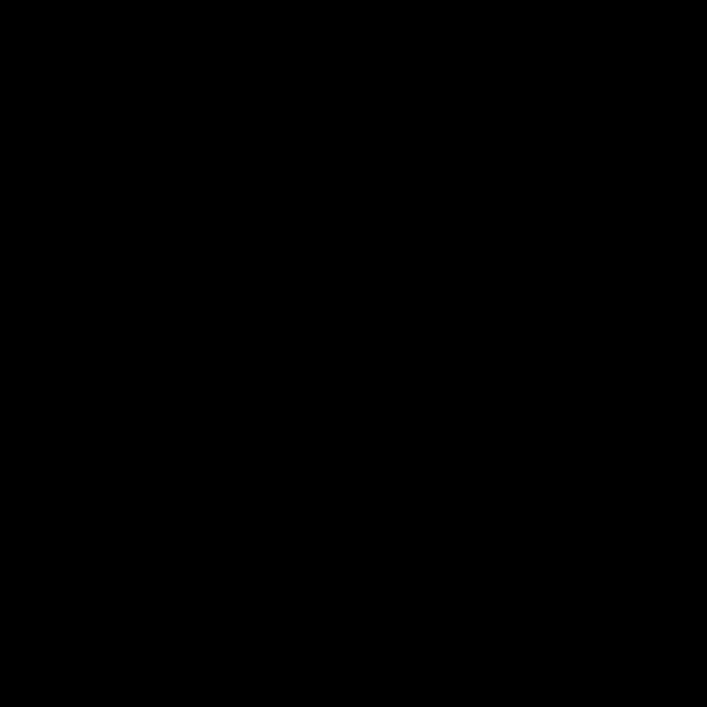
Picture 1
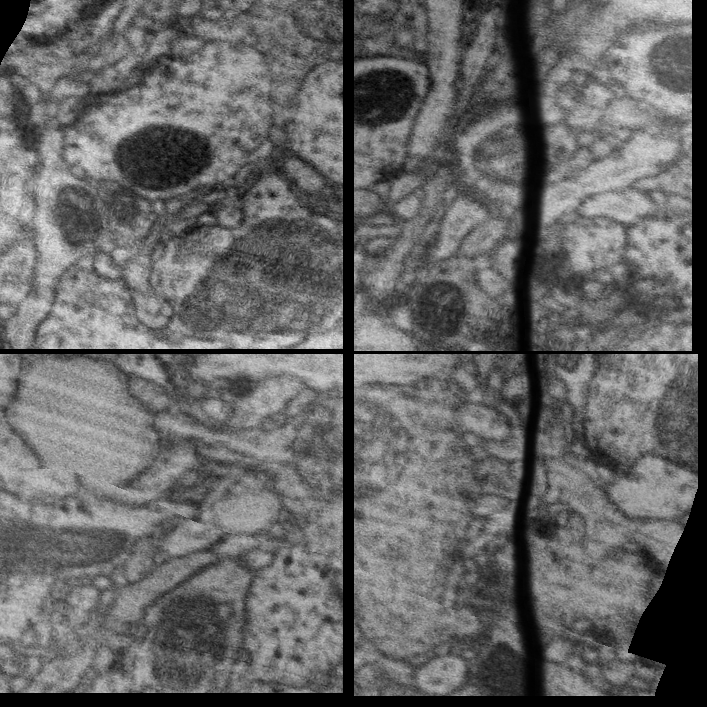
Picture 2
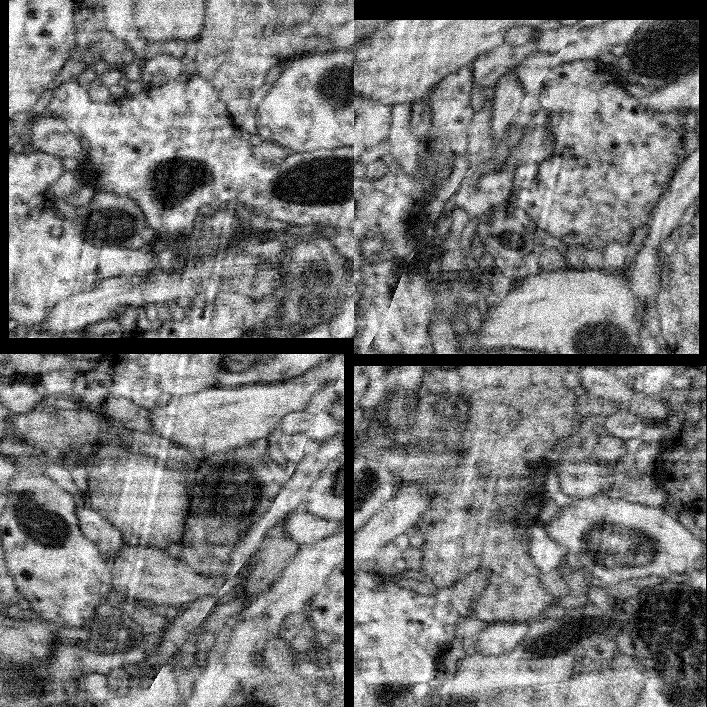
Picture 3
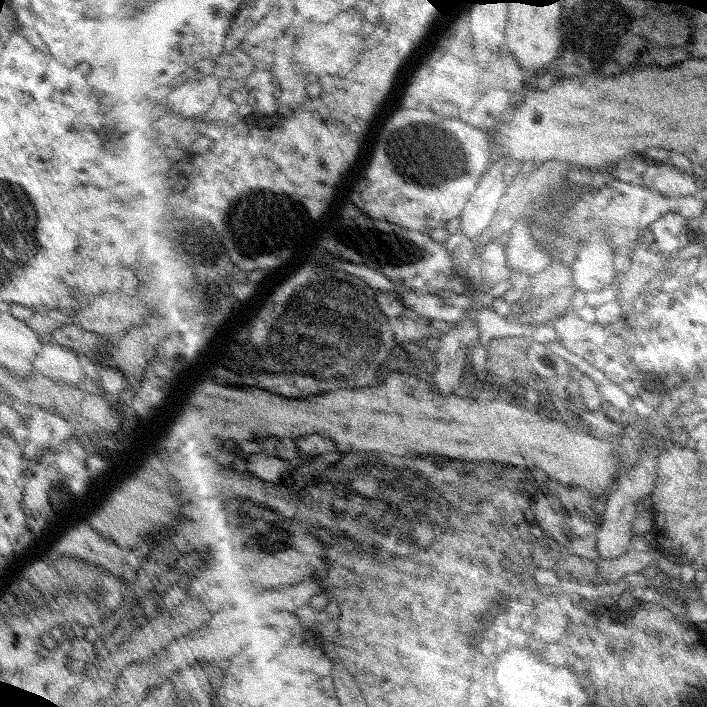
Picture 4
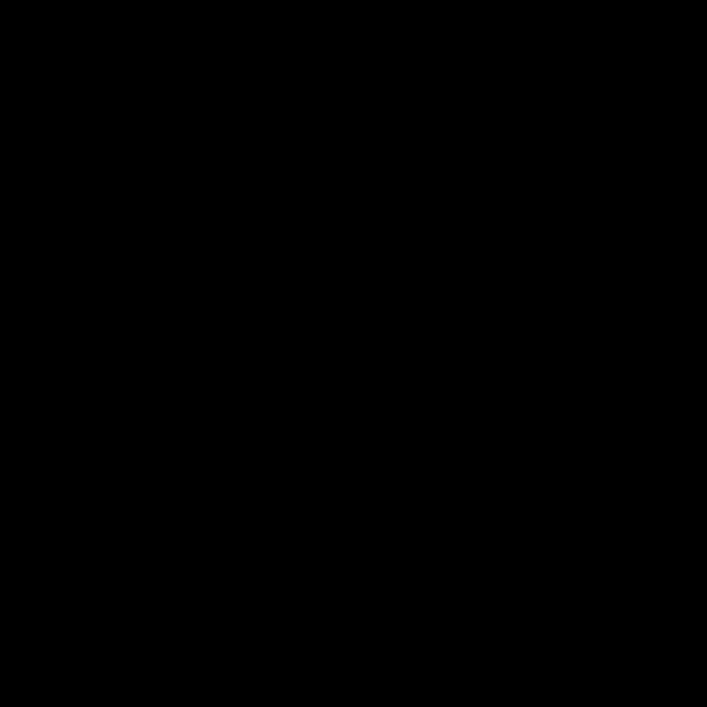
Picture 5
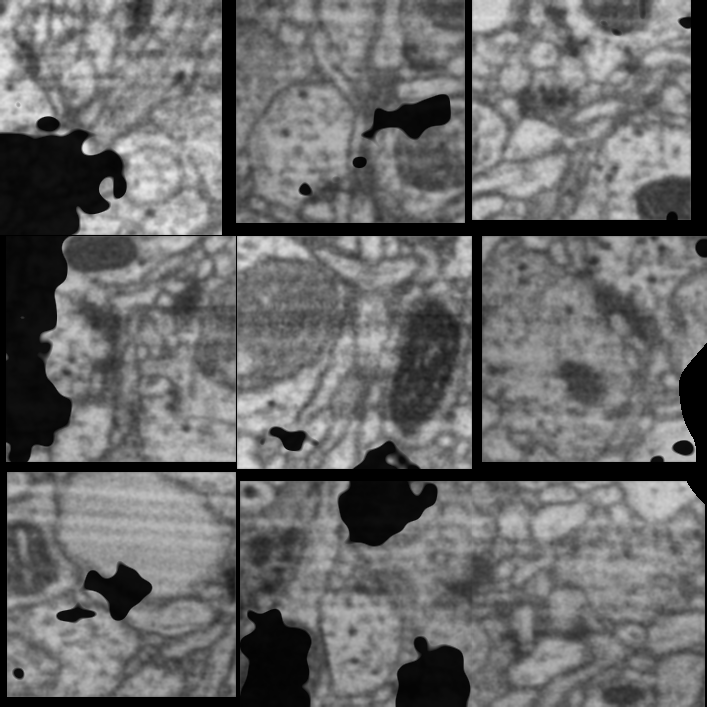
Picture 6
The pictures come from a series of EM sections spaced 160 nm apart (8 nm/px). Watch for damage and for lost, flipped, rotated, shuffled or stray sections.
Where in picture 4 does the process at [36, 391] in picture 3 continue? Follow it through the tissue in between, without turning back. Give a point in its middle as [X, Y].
[55, 362]

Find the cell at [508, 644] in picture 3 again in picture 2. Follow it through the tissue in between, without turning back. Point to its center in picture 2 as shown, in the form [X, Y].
[442, 677]

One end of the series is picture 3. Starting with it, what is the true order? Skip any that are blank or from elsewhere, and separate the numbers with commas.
3, 4, 2, 6

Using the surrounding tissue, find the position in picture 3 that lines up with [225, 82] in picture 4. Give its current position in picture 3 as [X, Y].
[86, 78]

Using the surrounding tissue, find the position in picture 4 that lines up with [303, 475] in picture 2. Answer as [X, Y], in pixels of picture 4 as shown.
[333, 542]

